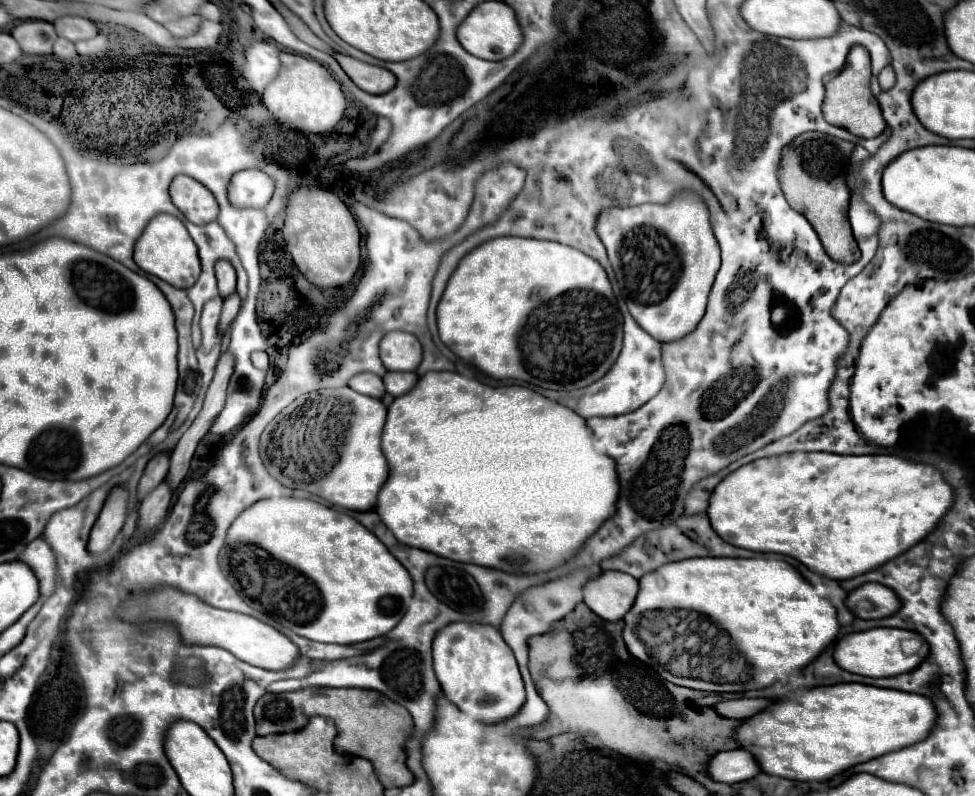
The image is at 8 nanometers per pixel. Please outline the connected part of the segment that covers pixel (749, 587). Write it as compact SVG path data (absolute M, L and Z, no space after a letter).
M694 557L666 563L640 579L640 593L624 623L622 637L628 651L656 669L666 681L674 683L688 677L724 687L736 685L734 689L722 687L720 693L746 693L786 681L794 671L802 671L826 651L840 633L836 607L782 559Z

